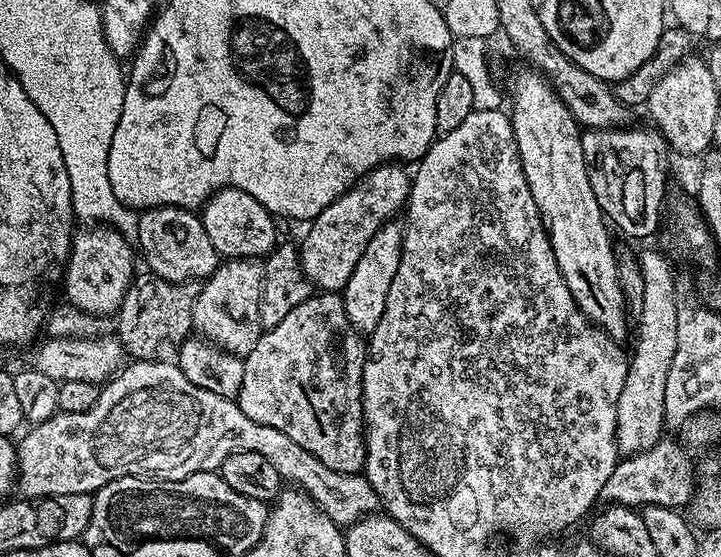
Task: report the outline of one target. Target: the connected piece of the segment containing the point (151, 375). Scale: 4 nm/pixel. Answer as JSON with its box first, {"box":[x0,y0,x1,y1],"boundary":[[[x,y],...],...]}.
{"box":[16,358,382,526],"boundary":[[[153,358],[151,360],[136,360],[132,365],[121,367],[111,379],[100,388],[100,397],[98,402],[94,402],[94,406],[90,406],[90,410],[86,410],[82,414],[66,414],[65,412],[57,412],[49,420],[44,420],[41,424],[33,424],[19,437],[16,449],[16,471],[18,473],[18,488],[21,488],[23,495],[28,498],[47,498],[49,496],[61,496],[62,494],[82,494],[83,492],[94,494],[102,486],[106,486],[110,482],[114,482],[118,478],[126,478],[127,476],[147,476],[153,480],[181,480],[190,474],[198,474],[199,472],[214,472],[219,469],[222,462],[226,462],[226,458],[230,458],[230,454],[238,454],[239,452],[253,452],[254,454],[262,454],[262,458],[269,460],[274,465],[274,470],[278,470],[281,481],[287,482],[289,485],[295,486],[300,491],[305,492],[310,499],[323,510],[335,524],[347,526],[358,522],[364,516],[371,516],[381,507],[382,501],[377,496],[376,491],[370,486],[368,480],[363,475],[355,472],[339,472],[338,470],[330,470],[330,466],[318,462],[318,458],[314,458],[314,454],[310,454],[310,450],[302,450],[302,446],[298,446],[298,442],[293,442],[287,434],[282,434],[282,430],[274,430],[274,426],[262,426],[262,422],[254,422],[254,418],[246,418],[246,414],[242,414],[239,403],[235,399],[223,396],[222,394],[210,394],[210,390],[202,390],[202,386],[194,386],[194,382],[190,382],[190,378],[186,378],[186,374],[182,374],[179,363],[172,362],[167,364],[164,358]]]}

